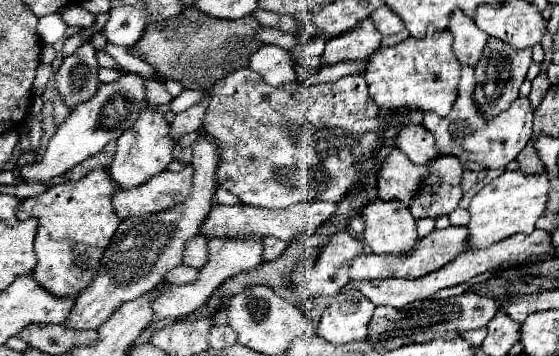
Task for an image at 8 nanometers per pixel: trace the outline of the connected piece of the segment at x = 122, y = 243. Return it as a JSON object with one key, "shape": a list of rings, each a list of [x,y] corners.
{"shape":[[[201,132],[191,148],[193,148],[191,166],[195,168],[195,174],[193,174],[193,192],[189,194],[189,198],[173,206],[173,210],[165,210],[157,214],[139,214],[119,224],[115,236],[111,238],[111,244],[107,246],[101,258],[101,268],[97,272],[97,278],[75,300],[75,306],[69,314],[69,322],[65,324],[69,330],[99,328],[101,322],[105,322],[105,318],[113,314],[113,310],[117,310],[117,306],[147,294],[149,290],[153,290],[155,284],[163,282],[165,272],[181,264],[183,244],[199,232],[203,218],[213,206],[213,192],[217,188],[215,170],[219,164],[219,150],[213,138]]]}

